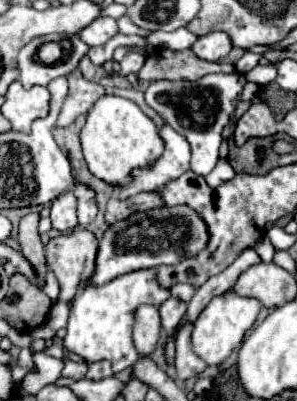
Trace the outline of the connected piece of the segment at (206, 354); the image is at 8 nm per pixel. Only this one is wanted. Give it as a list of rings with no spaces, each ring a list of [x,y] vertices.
[[[226,292],[222,296],[216,296],[210,300],[210,304],[202,310],[198,320],[194,322],[192,330],[192,348],[194,352],[206,362],[206,364],[222,364],[234,348],[240,346],[246,330],[252,328],[256,322],[256,316],[260,312],[260,302],[254,298],[242,298],[234,292]]]

